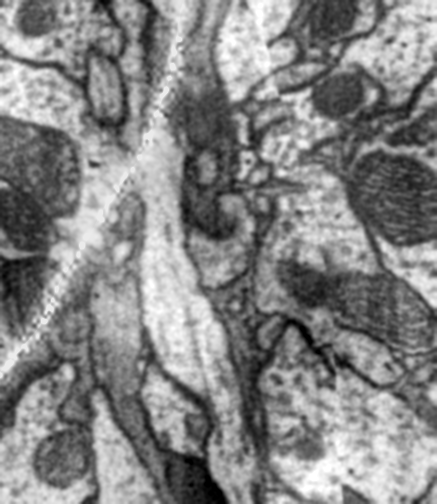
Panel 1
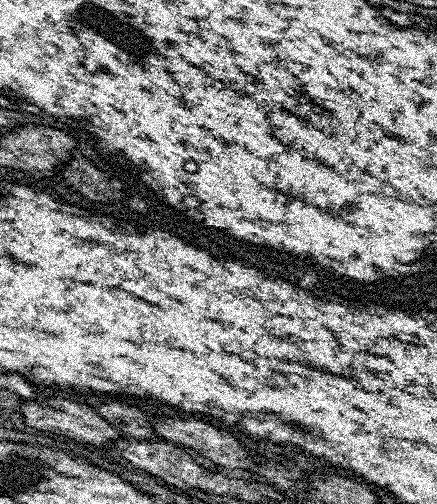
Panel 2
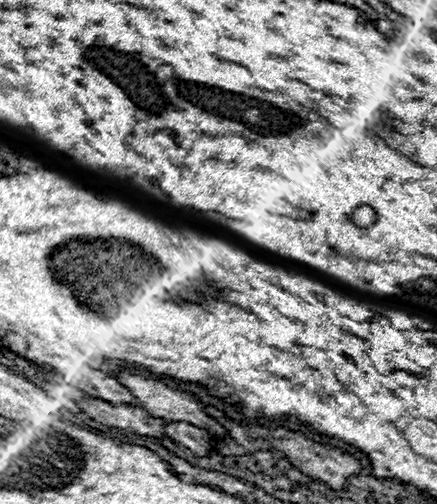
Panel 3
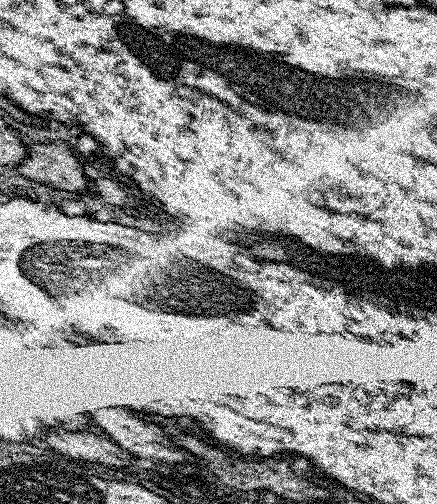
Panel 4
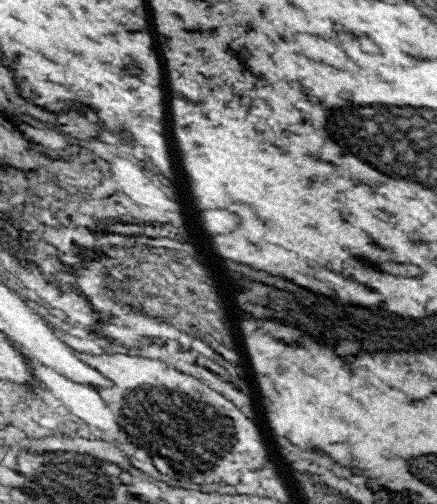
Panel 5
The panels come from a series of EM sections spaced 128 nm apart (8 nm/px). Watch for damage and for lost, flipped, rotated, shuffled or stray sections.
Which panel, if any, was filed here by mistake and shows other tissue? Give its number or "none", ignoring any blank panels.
1

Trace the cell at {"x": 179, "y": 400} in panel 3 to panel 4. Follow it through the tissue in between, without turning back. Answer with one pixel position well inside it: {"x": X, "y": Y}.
{"x": 144, "y": 439}

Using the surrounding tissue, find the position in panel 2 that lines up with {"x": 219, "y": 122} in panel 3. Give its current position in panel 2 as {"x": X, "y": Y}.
{"x": 222, "y": 92}

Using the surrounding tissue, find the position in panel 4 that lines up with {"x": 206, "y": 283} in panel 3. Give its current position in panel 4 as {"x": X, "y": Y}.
{"x": 197, "y": 286}

